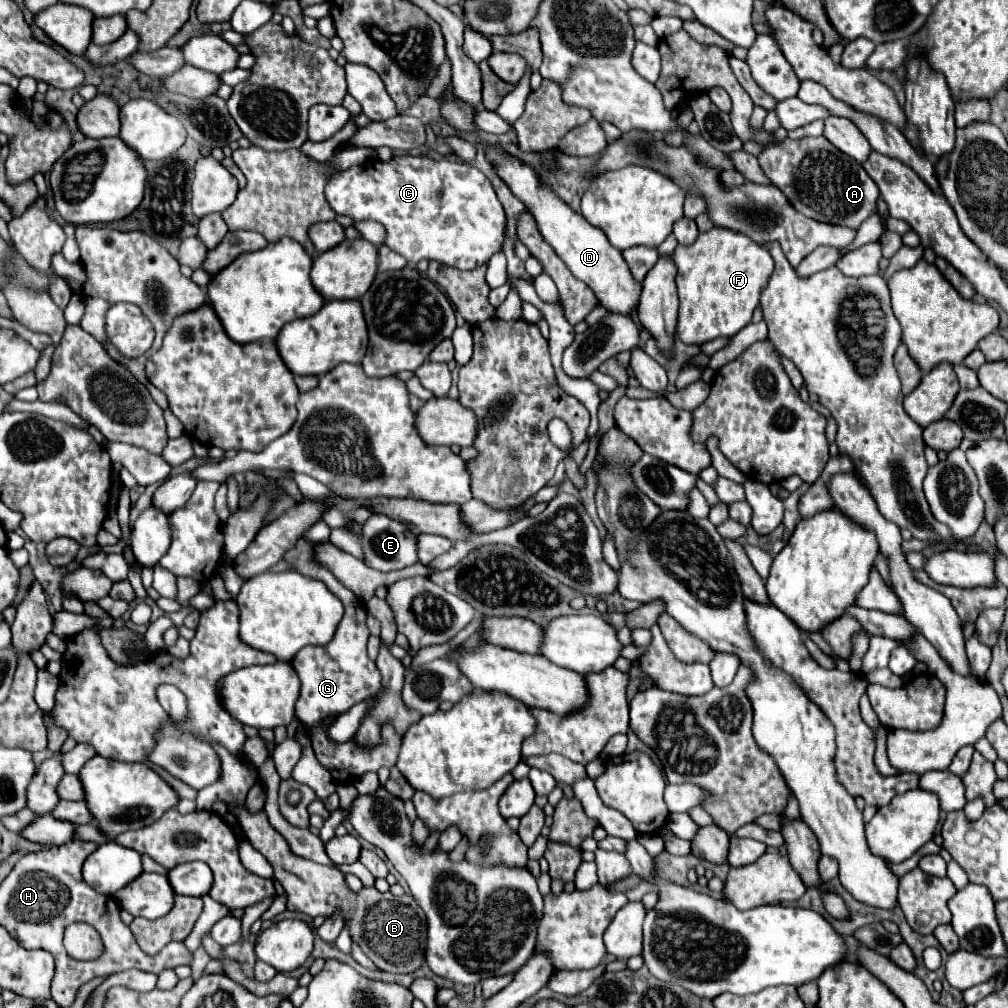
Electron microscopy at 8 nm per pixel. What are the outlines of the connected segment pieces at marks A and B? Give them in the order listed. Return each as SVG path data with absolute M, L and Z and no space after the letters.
M759 131L753 133L753 139L765 145L763 153L759 155L763 173L805 217L829 225L859 229L867 217L877 213L877 185L871 181L871 177L867 177L861 163L845 153L839 153L839 149L835 149L825 137L805 137L799 141L785 139L783 143L771 143L771 135Z
M229 805L229 813L235 815L239 827L243 829L247 841L271 863L273 879L277 879L287 893L287 909L305 913L311 919L329 917L335 909L341 909L345 915L345 925L349 927L351 939L361 947L361 951L383 971L389 973L413 973L425 963L427 947L427 921L423 909L411 895L395 897L393 893L379 893L375 887L361 889L361 893L349 891L344 875L335 867L319 865L307 859L301 859L291 853L287 841L267 819L267 813L261 809L257 813L247 811L245 805Z

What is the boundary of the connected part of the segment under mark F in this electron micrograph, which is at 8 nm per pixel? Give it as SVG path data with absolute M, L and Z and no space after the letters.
M709 229L705 233L699 233L697 241L693 245L679 245L673 251L673 263L677 267L675 283L677 283L677 293L679 293L679 323L677 323L677 337L685 345L697 345L701 347L707 341L713 341L717 337L733 337L739 333L749 321L759 305L761 289L767 285L769 275L775 267L773 257L765 247L755 245L749 237L741 233L731 233L729 229Z

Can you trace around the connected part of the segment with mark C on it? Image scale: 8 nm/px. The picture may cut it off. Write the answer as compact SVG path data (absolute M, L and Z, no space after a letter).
M393 155L391 161L387 161L387 163L383 163L379 159L369 159L363 165L355 165L355 167L349 167L347 171L343 171L343 173L331 175L331 179L327 179L325 197L327 197L327 203L331 205L331 209L337 215L347 215L353 221L371 219L371 221L381 223L385 227L385 231L387 231L385 245L389 249L393 249L395 253L403 255L409 263L419 263L421 259L427 259L427 261L439 261L443 265L449 265L449 267L455 267L455 269L461 269L461 271L469 271L469 269L477 269L477 267L485 265L491 259L493 253L503 249L503 241L505 241L505 211L503 211L503 205L497 199L489 179L477 167L473 167L469 163L457 163L457 161L449 161L449 159L437 159L435 161L435 159L429 159L429 157L413 157L413 155Z

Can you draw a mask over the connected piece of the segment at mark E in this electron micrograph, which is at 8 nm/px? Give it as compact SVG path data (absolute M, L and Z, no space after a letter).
M371 515L361 527L363 563L377 571L405 569L417 563L417 537L401 521Z

